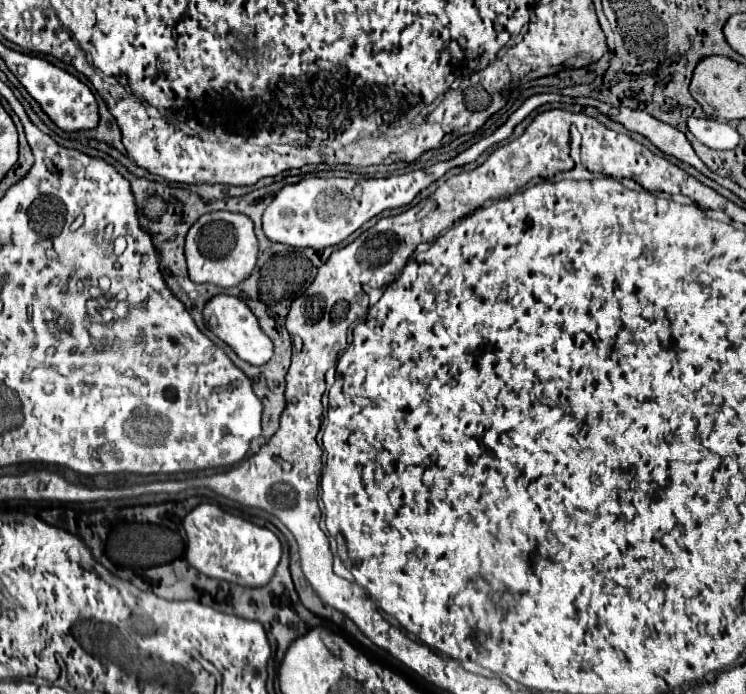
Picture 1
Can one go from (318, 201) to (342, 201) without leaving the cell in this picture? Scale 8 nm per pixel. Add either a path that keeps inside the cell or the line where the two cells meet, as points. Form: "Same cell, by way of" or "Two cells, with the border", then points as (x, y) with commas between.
Same cell, by way of (330, 201)

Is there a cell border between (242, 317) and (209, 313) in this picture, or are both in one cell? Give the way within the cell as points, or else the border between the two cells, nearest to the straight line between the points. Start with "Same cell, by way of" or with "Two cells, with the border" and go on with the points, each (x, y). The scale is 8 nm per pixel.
Same cell, by way of (240, 309), (228, 303)

